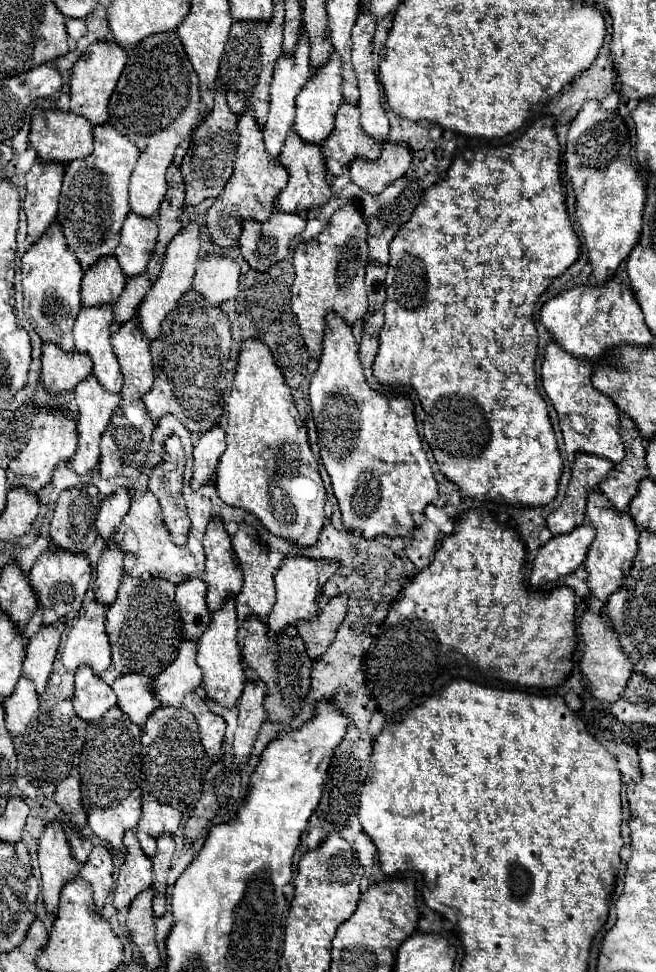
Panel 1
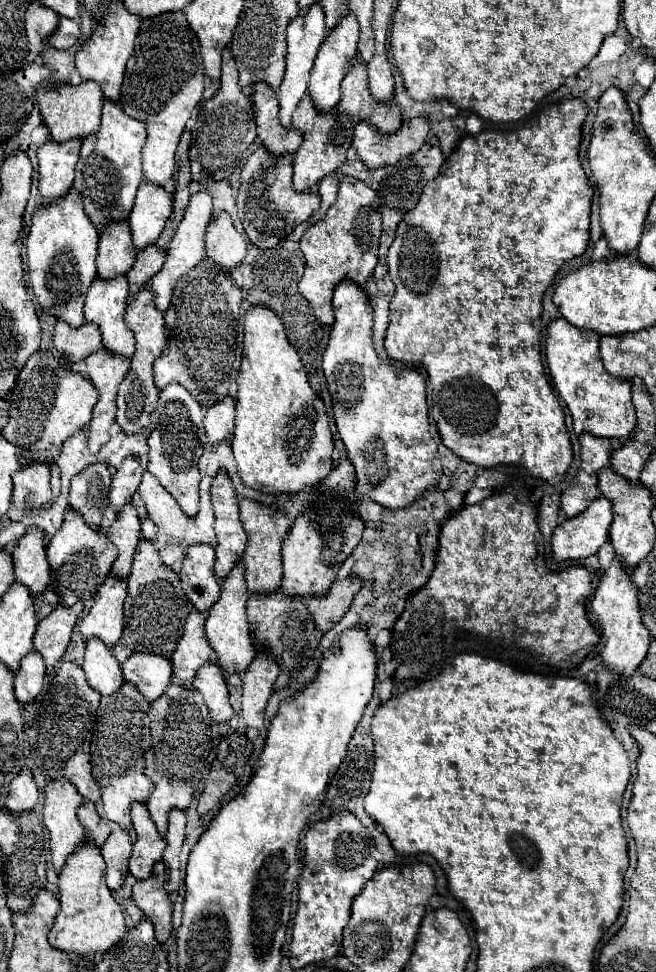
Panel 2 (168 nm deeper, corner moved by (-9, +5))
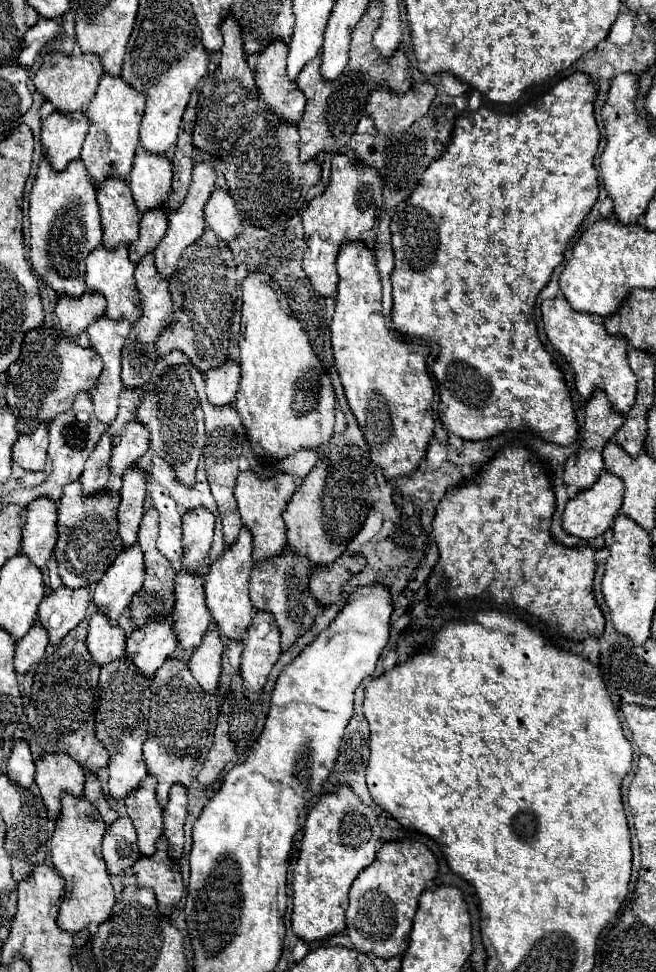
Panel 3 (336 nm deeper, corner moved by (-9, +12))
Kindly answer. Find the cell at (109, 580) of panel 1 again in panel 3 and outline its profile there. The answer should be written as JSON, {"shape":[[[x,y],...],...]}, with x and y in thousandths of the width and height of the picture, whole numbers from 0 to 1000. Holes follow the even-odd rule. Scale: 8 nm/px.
{"shape":[[[195,481],[186,490],[186,504],[183,504],[183,521],[180,521],[180,549],[189,558],[189,564],[207,560],[207,549],[213,535],[220,531],[220,510],[223,510],[223,492],[220,486],[210,481]]]}

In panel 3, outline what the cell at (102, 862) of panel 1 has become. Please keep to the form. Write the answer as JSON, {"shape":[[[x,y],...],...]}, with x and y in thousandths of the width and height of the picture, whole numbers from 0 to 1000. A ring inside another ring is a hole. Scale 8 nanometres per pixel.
{"shape":[[[195,840],[180,842],[162,852],[155,879],[165,891],[165,897],[171,901],[189,899],[195,893],[207,889],[207,885],[213,883],[213,877],[207,870],[207,852]]]}

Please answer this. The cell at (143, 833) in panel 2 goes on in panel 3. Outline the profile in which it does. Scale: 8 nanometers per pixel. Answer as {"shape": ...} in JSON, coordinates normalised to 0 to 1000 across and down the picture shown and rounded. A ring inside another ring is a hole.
{"shape":[[[223,798],[213,809],[189,823],[195,840],[210,856],[210,872],[216,881],[238,877],[238,864],[247,860],[247,831],[238,827],[238,800]]]}

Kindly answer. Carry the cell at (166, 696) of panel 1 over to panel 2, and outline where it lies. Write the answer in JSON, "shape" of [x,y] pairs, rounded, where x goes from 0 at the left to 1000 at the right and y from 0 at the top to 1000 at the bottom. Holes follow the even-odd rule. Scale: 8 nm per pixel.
{"shape":[[[290,622],[277,655],[271,657],[268,670],[259,674],[265,697],[284,707],[293,707],[299,690],[314,684],[323,674],[323,666],[317,666],[317,657],[311,657],[311,639],[314,633]]]}

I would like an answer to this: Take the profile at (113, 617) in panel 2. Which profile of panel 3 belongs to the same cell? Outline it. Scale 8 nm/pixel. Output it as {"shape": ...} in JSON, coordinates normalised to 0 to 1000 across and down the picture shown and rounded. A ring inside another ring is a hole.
{"shape":[[[204,560],[195,566],[186,566],[183,572],[171,578],[165,588],[143,607],[143,623],[165,634],[168,642],[180,642],[183,630],[198,621],[204,609],[216,605],[220,599],[220,578],[216,566]]]}

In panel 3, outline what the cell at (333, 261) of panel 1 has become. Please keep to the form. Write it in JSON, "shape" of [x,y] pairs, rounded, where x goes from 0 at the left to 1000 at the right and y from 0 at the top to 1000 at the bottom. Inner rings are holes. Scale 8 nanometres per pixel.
{"shape":[[[512,158],[506,165],[506,181],[497,198],[479,204],[457,220],[460,237],[442,239],[439,235],[427,243],[430,251],[454,253],[460,259],[460,278],[473,294],[494,307],[509,307],[515,283],[512,269],[524,249],[549,247],[567,251],[576,239],[576,218],[582,214],[582,185],[570,173],[552,171],[543,160]]]}

